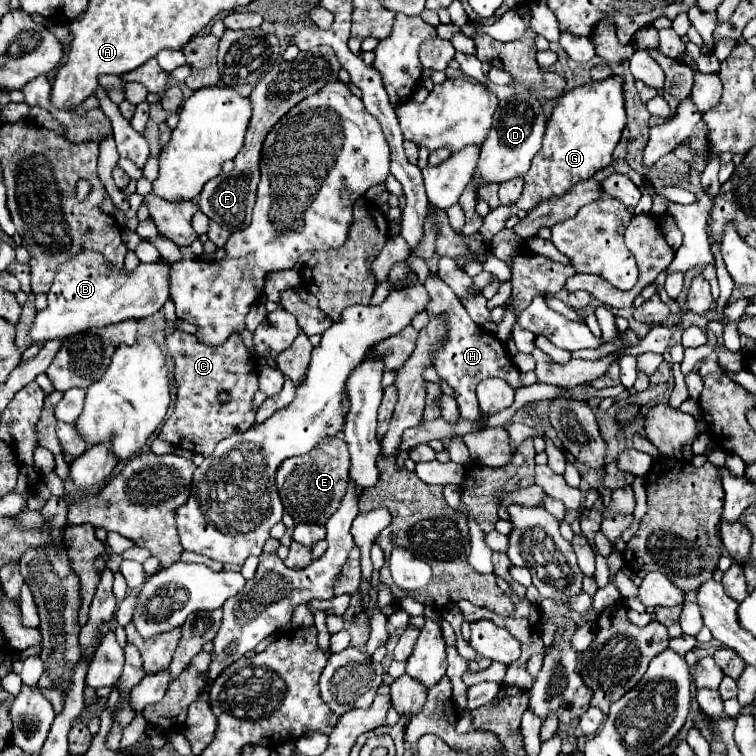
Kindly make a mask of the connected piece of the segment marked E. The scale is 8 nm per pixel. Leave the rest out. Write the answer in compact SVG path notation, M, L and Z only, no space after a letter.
M329 438L327 442L315 446L309 454L285 460L277 470L277 488L285 512L289 512L295 522L323 526L341 504L341 498L347 490L347 476L349 476L349 452L345 440L341 438Z

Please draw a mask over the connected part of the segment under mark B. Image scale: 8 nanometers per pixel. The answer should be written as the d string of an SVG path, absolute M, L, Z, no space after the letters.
M81 250L69 262L59 266L55 284L49 292L49 306L37 312L31 326L31 340L53 340L67 338L91 328L101 328L107 324L117 324L129 318L141 320L163 308L169 296L169 270L171 264L159 258L153 264L139 264L135 270L125 270L111 266L99 252Z

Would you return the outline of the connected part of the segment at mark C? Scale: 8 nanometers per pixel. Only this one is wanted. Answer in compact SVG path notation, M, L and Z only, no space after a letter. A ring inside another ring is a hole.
M177 330L167 336L167 350L175 360L177 406L161 426L157 438L207 458L213 454L217 442L231 434L245 432L255 424L253 394L259 390L257 362L243 344L241 334L231 334L223 346L203 346L195 334ZM221 392L229 394L227 402L219 400Z

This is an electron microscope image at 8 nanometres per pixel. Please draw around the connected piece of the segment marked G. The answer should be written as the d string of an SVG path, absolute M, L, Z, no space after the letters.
M619 76L591 82L559 96L547 122L543 146L533 158L531 170L523 176L523 194L511 206L499 206L483 218L483 226L479 230L483 240L489 244L511 214L517 214L519 210L531 210L541 200L563 196L577 182L591 178L601 168L607 168L611 164L611 156L621 138L625 122L627 116L623 106L623 80Z

